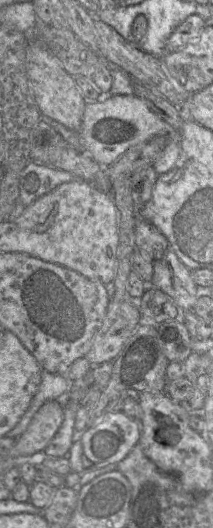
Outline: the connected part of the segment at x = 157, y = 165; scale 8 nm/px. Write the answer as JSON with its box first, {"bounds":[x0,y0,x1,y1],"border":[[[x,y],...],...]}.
{"bounds":[80,94,179,175],"border":[[[134,94],[111,95],[105,101],[87,101],[80,127],[80,150],[85,150],[100,165],[112,165],[129,148],[148,141],[156,135],[166,135],[169,140],[152,167],[161,175],[170,171],[179,157],[179,132],[152,112],[145,102]]]}

